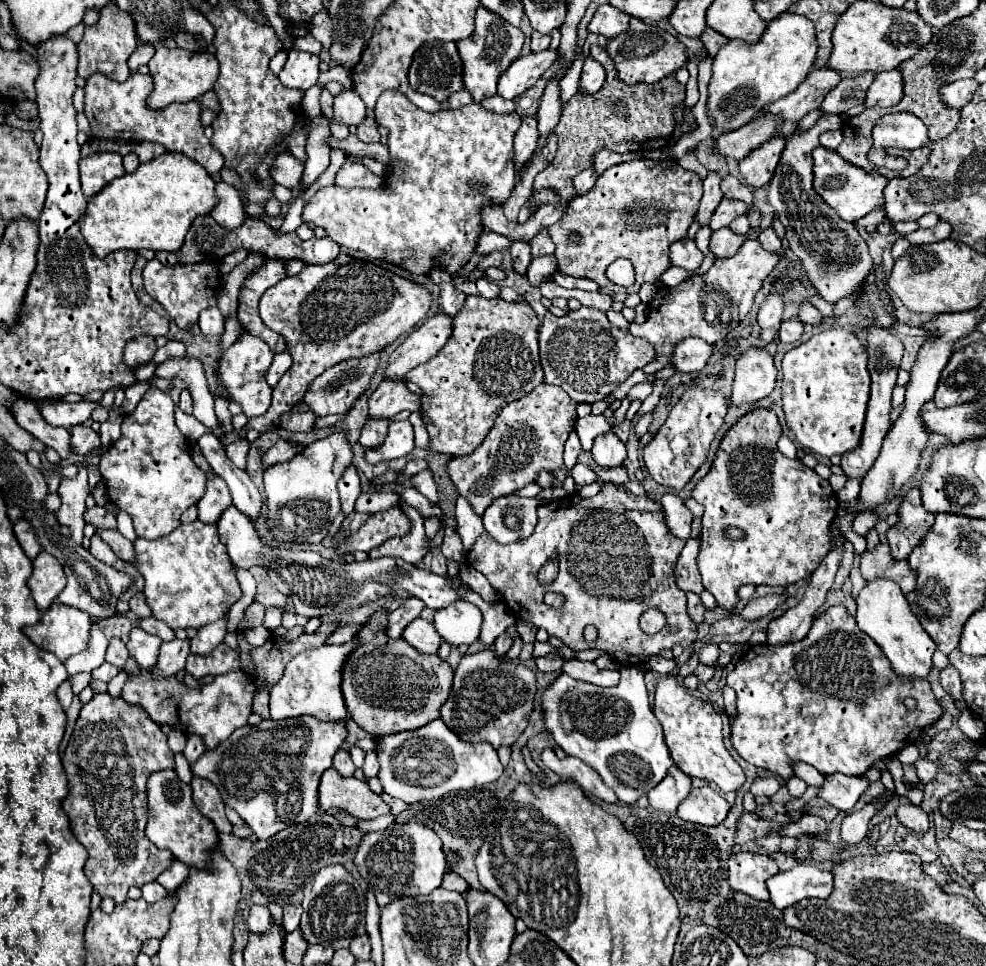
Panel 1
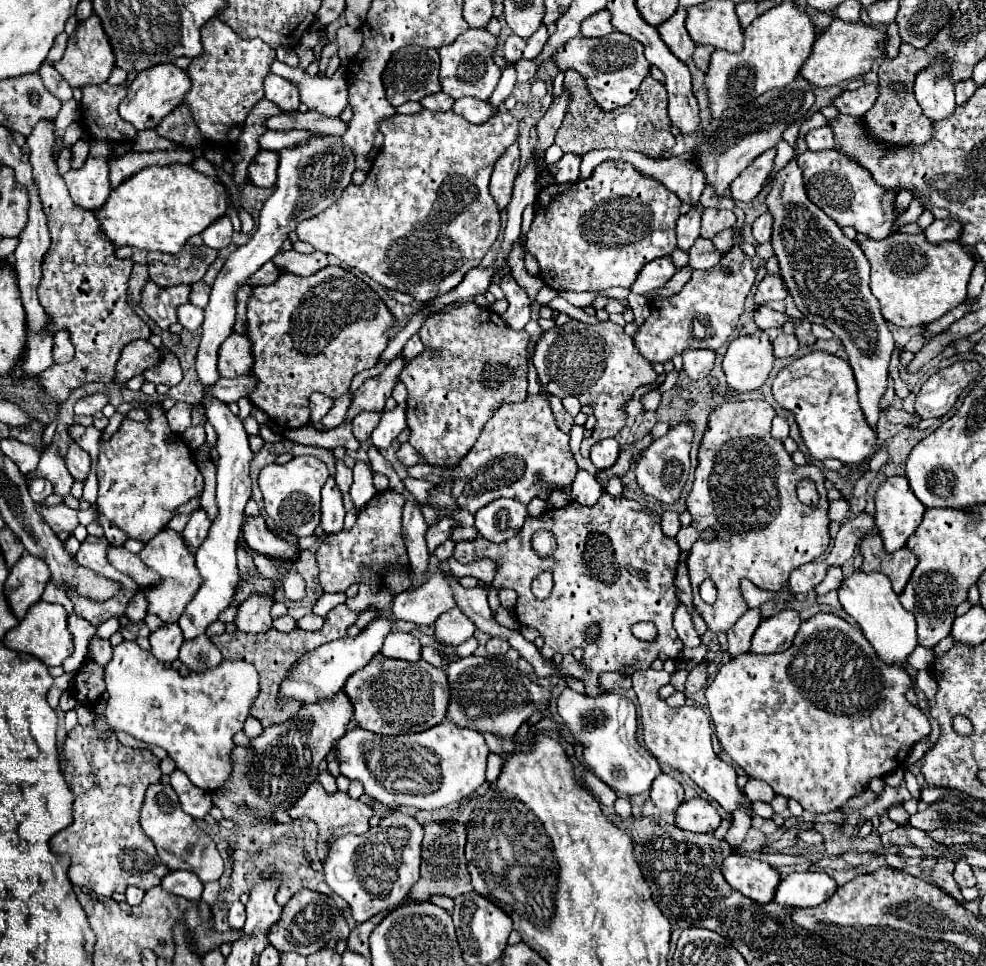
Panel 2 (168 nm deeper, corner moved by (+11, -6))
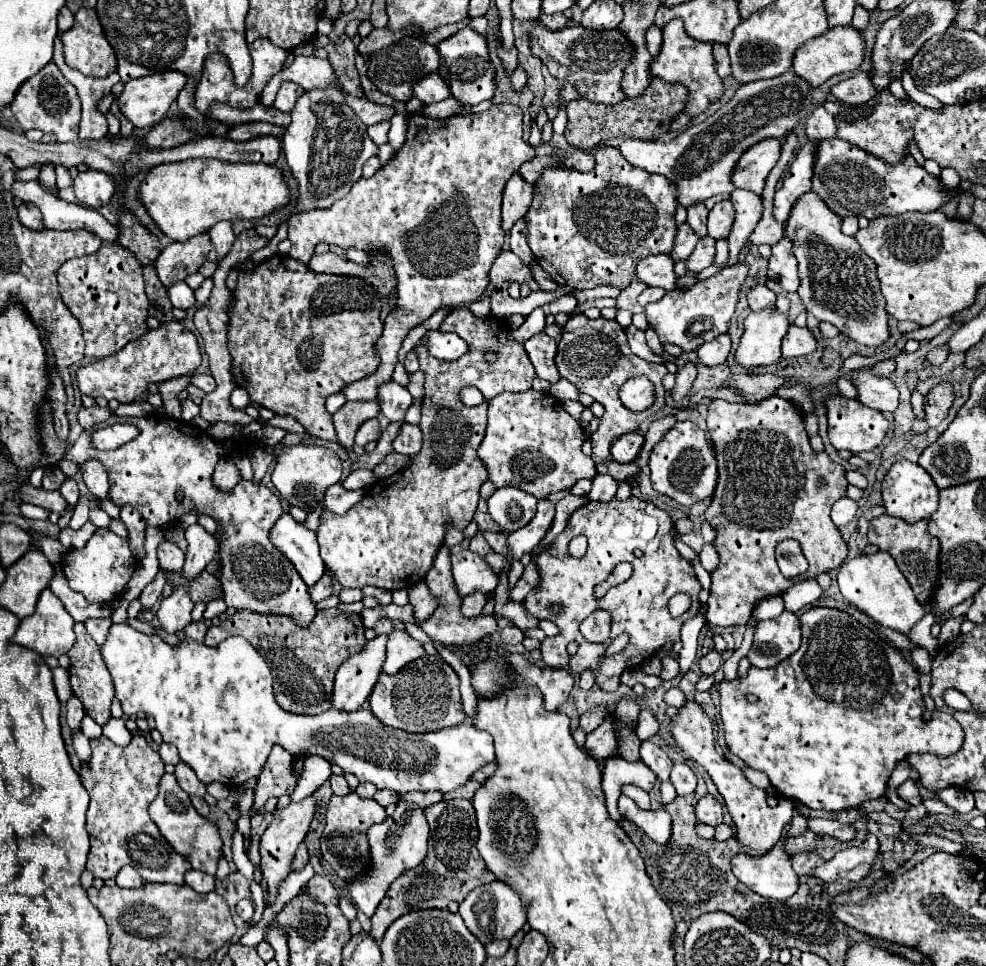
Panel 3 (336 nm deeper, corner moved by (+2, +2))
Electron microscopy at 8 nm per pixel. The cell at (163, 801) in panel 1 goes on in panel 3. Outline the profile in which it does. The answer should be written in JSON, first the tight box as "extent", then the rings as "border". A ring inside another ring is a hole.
{"extent":[149,773,223,875],"border":[[[165,773],[161,777],[159,793],[157,793],[155,801],[149,805],[149,817],[153,819],[153,823],[157,825],[161,835],[167,839],[167,843],[179,855],[183,855],[191,863],[193,869],[201,869],[209,875],[216,875],[219,857],[223,855],[223,841],[221,841],[219,831],[217,831],[217,825],[211,823],[209,819],[201,817],[195,811],[195,807],[191,805],[189,795],[177,785],[177,779],[173,775]]]}

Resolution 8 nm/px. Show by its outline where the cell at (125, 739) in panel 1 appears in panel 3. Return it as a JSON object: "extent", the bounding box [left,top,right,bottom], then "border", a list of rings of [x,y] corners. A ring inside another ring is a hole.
{"extent":[79,735,191,885],"border":[[[103,735],[91,739],[91,759],[81,765],[79,775],[91,797],[87,811],[87,833],[91,839],[87,869],[93,877],[113,879],[121,867],[133,865],[145,881],[183,885],[183,875],[191,869],[189,861],[173,851],[147,815],[163,773],[165,763],[157,751],[147,747],[141,735],[135,735],[127,747],[119,747]]]}

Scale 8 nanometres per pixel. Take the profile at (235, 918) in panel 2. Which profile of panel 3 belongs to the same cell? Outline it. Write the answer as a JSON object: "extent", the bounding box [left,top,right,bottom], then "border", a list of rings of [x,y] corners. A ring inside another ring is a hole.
{"extent":[237,899,253,923],"border":[[[241,899],[239,903],[237,903],[237,915],[245,921],[245,923],[249,923],[251,919],[253,919],[253,903],[251,903],[251,899]]]}

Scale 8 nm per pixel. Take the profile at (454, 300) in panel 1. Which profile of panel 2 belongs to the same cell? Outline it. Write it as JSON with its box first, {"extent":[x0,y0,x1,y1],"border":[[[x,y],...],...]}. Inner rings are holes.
{"extent":[402,334,426,363],"border":[[[416,334],[412,336],[412,339],[404,345],[404,349],[402,349],[402,359],[408,363],[408,361],[412,361],[414,357],[418,357],[426,347],[424,347],[424,343],[420,343],[421,339],[420,337],[416,337]]]}

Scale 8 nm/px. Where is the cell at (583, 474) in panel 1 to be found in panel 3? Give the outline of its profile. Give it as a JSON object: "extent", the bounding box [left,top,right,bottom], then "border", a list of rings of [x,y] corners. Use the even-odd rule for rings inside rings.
{"extent":[587,473,617,503],"border":[[[597,473],[593,477],[593,485],[591,485],[591,491],[587,493],[587,499],[605,503],[615,497],[615,491],[617,491],[617,481],[613,477],[605,477],[605,475]]]}

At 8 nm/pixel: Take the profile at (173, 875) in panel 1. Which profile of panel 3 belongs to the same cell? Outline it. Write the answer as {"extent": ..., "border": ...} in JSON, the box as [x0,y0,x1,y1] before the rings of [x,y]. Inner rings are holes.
{"extent":[185,869,215,893],"border":[[[189,869],[185,873],[185,885],[195,889],[197,893],[209,893],[215,887],[215,877],[211,877],[203,871],[197,871],[197,869]]]}

